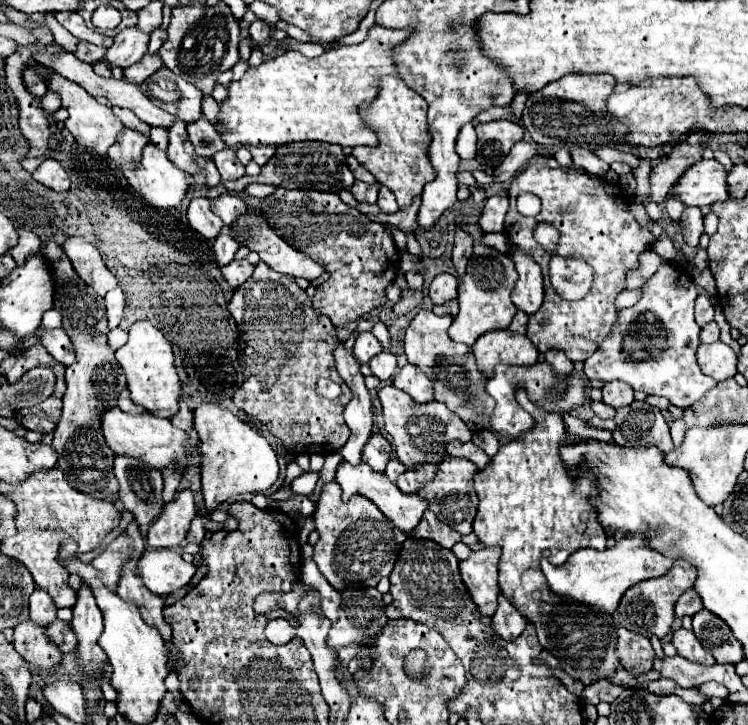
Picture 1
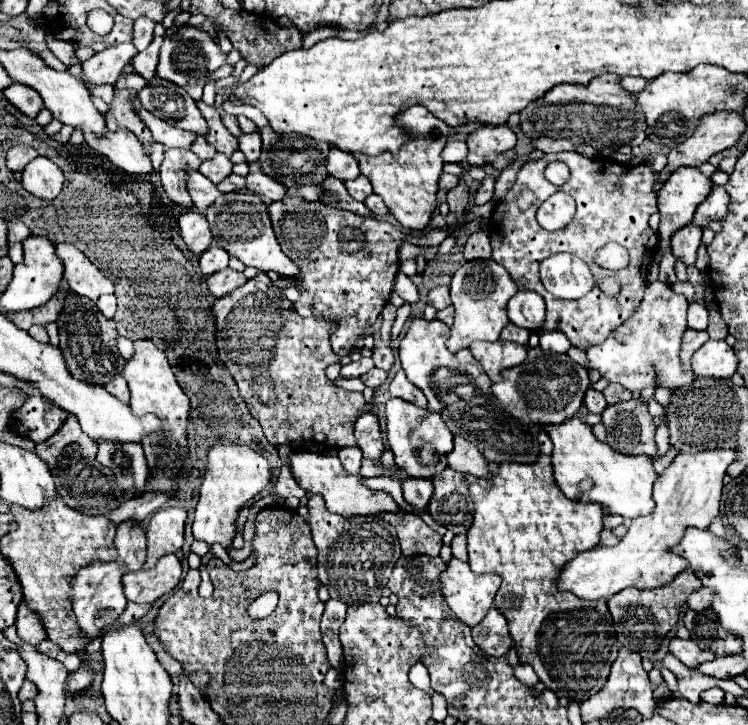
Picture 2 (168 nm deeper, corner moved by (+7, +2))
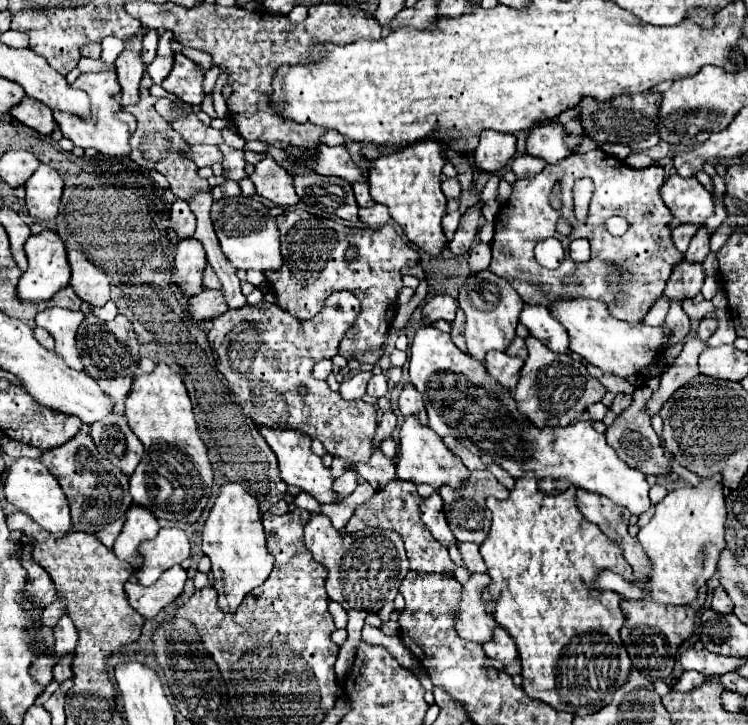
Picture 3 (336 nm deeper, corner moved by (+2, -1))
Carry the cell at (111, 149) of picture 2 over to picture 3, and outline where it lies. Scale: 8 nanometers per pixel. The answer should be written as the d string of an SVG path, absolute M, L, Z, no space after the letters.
M101 70L101 72L89 72L81 74L73 88L85 90L91 96L91 118L89 120L77 120L77 116L69 116L63 112L55 112L55 120L63 132L65 138L69 138L75 146L81 148L95 148L105 156L115 156L115 158L129 158L131 156L131 144L129 144L129 128L125 122L115 120L115 112L119 110L119 100L121 100L121 90L117 82L115 70Z

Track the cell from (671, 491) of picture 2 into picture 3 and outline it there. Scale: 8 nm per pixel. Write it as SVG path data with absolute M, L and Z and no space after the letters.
M721 474L699 478L699 482L685 484L681 488L671 490L657 506L655 516L647 526L643 526L637 534L645 554L651 562L649 580L625 580L621 574L613 570L599 572L593 580L595 590L611 590L629 600L651 600L659 604L691 604L697 596L697 588L701 588L717 568L717 552L725 546L725 496Z

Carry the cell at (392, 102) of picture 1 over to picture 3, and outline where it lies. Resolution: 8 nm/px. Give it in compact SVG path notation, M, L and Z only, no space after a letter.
M435 140L415 142L399 152L379 156L369 166L369 186L375 202L389 208L391 218L403 228L405 236L429 254L439 254L447 240L441 230L441 218L445 216L445 196L441 192L441 168L447 162L445 144Z

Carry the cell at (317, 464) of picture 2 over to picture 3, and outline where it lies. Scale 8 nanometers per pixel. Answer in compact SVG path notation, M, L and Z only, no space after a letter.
M261 428L259 432L263 434L263 438L267 440L267 444L271 446L271 450L275 452L277 460L279 460L279 470L281 470L281 478L285 484L293 484L299 486L301 490L305 490L307 494L311 494L319 504L337 504L339 502L339 494L333 490L333 474L331 468L327 468L323 464L323 460L311 452L311 438L297 432L297 430L273 430L273 428Z

